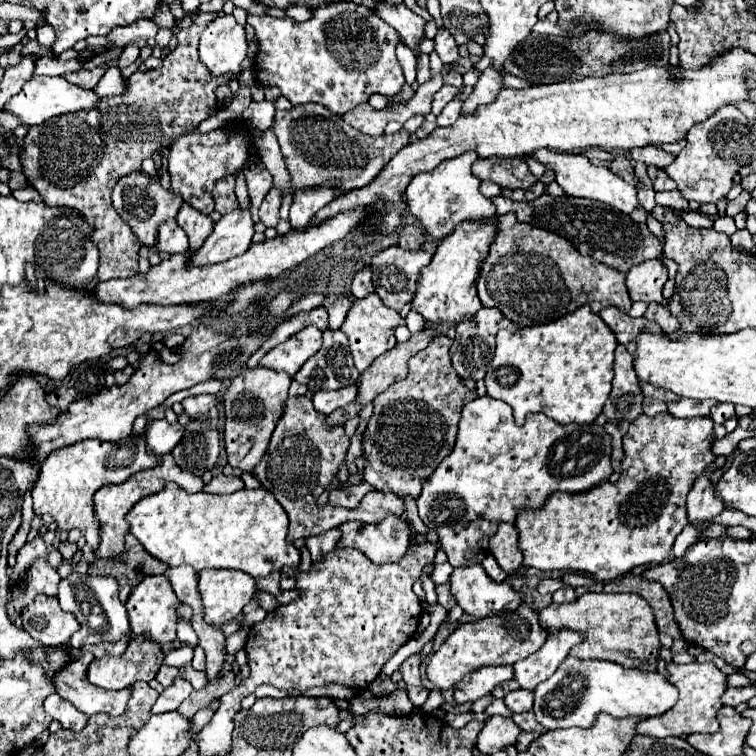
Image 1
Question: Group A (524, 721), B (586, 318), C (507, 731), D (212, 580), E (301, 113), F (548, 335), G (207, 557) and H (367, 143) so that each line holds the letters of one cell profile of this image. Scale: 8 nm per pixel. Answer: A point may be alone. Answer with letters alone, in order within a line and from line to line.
A
B F
C
D
E H
G

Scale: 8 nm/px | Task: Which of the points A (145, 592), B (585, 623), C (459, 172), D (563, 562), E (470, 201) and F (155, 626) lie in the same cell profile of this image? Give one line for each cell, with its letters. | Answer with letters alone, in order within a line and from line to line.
A F
B
C E
D

